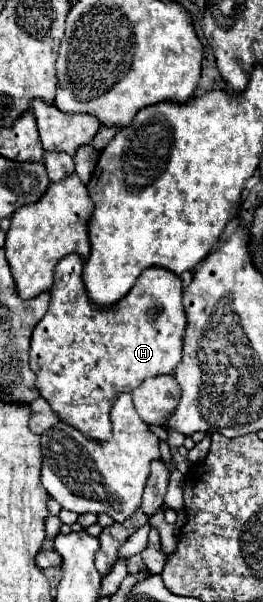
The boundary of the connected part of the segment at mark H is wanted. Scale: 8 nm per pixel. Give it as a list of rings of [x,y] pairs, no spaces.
[[[69,254],[65,256],[57,266],[55,266],[55,282],[51,286],[51,302],[49,302],[49,310],[43,316],[43,320],[35,326],[33,336],[31,336],[31,370],[37,374],[35,380],[35,388],[39,390],[39,396],[47,400],[47,404],[51,406],[51,410],[59,416],[61,422],[77,428],[79,432],[83,432],[85,436],[97,440],[97,442],[105,442],[111,440],[111,420],[109,420],[109,412],[117,400],[119,394],[123,392],[131,392],[135,390],[143,380],[153,378],[153,376],[161,376],[161,374],[173,374],[177,364],[181,362],[181,348],[183,348],[183,334],[185,334],[185,326],[187,326],[187,316],[185,316],[185,308],[181,304],[181,294],[183,294],[183,286],[181,286],[181,278],[165,268],[147,268],[135,282],[135,286],[129,290],[129,294],[125,298],[121,298],[115,308],[97,308],[87,300],[87,292],[81,280],[81,270],[83,270],[83,260],[77,254]]]

